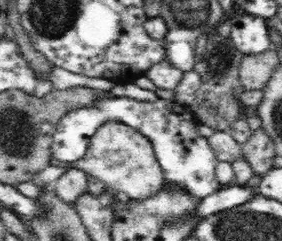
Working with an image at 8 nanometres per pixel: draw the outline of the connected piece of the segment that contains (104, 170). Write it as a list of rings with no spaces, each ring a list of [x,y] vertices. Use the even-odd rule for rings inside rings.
[[[111,120],[100,125],[100,128],[92,134],[88,148],[80,160],[62,163],[60,166],[76,168],[91,174],[100,182],[104,182],[108,189],[126,194],[134,200],[154,196],[166,182],[162,168],[157,162],[156,152],[148,138],[130,126]]]

